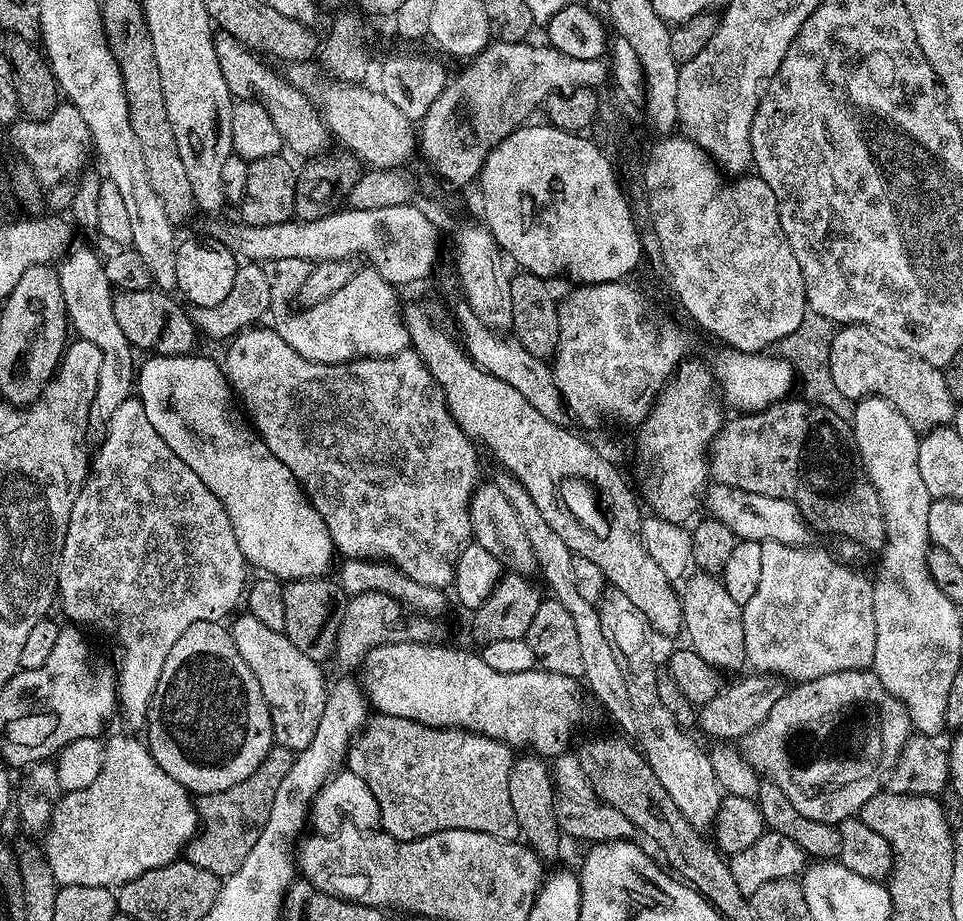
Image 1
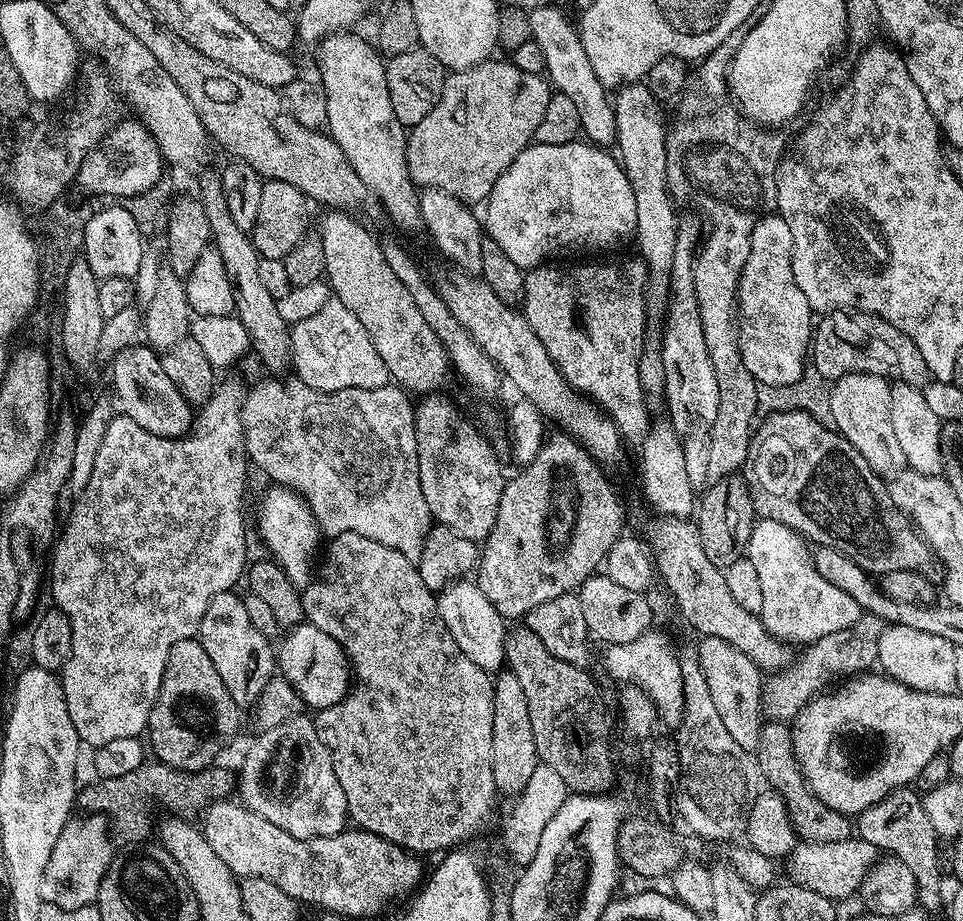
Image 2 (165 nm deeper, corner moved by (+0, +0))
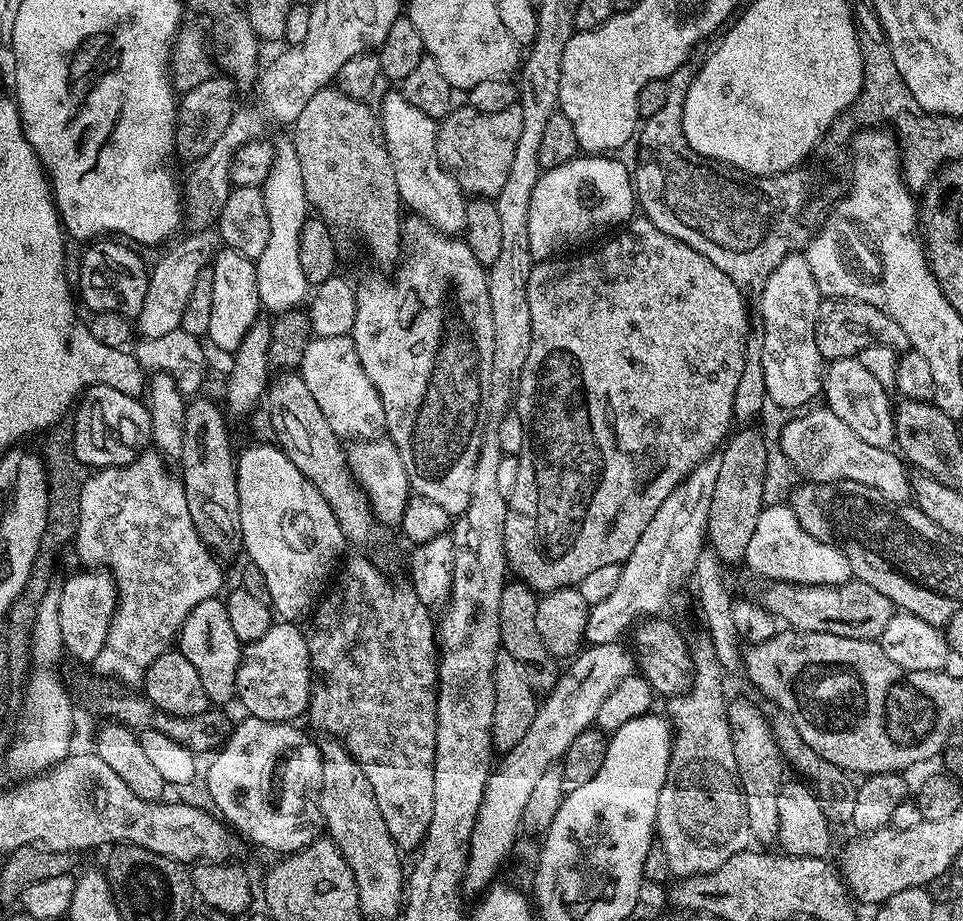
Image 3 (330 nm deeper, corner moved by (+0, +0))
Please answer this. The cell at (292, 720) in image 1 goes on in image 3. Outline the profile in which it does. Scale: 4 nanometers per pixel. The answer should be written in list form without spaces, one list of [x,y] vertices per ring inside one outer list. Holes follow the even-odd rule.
[[[213,598],[206,602],[198,602],[198,606],[190,610],[190,614],[180,627],[178,649],[194,666],[194,670],[198,670],[198,678],[202,678],[202,690],[208,695],[213,705],[224,706],[228,699],[231,701],[235,697],[236,668],[240,664],[242,645],[238,634],[234,634],[234,629],[230,627],[230,614],[226,614],[226,603],[223,599]]]

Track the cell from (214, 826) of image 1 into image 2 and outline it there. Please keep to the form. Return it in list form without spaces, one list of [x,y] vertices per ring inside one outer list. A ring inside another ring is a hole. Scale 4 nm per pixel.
[[[148,760],[127,774],[105,776],[93,781],[94,800],[98,802],[98,814],[106,815],[109,821],[109,833],[113,843],[119,847],[138,848],[156,830],[154,806],[160,804],[173,815],[196,818],[207,811],[210,802],[225,801],[237,789],[238,778],[235,771],[215,764],[202,771],[178,771],[157,760]]]

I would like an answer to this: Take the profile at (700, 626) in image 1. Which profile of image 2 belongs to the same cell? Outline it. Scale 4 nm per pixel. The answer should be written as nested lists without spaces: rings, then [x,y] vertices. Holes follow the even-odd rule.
[[[706,636],[699,641],[700,649],[696,656],[700,659],[700,672],[704,683],[709,688],[709,697],[714,700],[715,709],[722,718],[723,725],[729,730],[730,735],[738,744],[747,750],[755,749],[760,737],[762,723],[762,671],[761,665],[756,664],[742,650],[738,650],[729,640],[723,640],[718,636]]]

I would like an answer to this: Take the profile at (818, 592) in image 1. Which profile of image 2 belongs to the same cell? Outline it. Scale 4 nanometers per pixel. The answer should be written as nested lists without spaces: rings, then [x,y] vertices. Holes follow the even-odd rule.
[[[757,519],[746,537],[746,545],[748,544],[746,559],[754,562],[760,585],[762,585],[762,610],[758,614],[760,625],[773,641],[785,640],[788,644],[805,646],[811,644],[813,640],[822,638],[823,635],[854,626],[862,615],[862,609],[858,601],[848,596],[838,586],[834,586],[816,569],[810,554],[808,556],[798,539],[800,538],[797,533],[785,526],[781,520]]]

